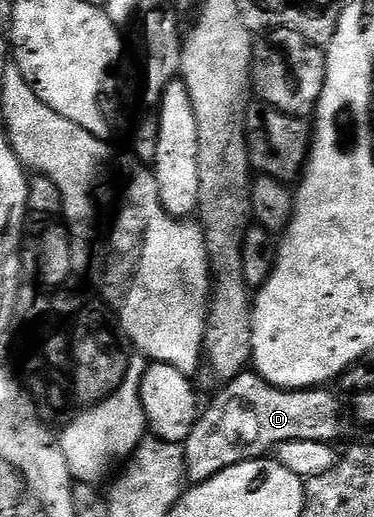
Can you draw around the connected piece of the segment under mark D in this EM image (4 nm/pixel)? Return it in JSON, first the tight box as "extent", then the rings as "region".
{"extent":[183,370,341,485],"region":[[[246,370],[234,380],[228,381],[225,388],[209,405],[204,405],[198,415],[189,437],[183,441],[184,479],[190,485],[207,482],[215,474],[245,460],[256,460],[272,453],[278,445],[306,439],[307,442],[328,444],[335,441],[341,432],[341,412],[337,400],[324,387],[319,388],[276,388],[252,370]]]}

